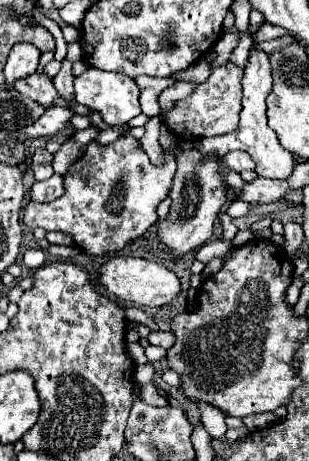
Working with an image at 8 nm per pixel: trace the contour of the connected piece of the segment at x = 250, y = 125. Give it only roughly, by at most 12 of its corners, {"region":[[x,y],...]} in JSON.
{"region":[[253,45],[237,131],[199,139],[205,153],[247,151],[255,173],[287,179],[293,155],[267,127],[269,53]]}

